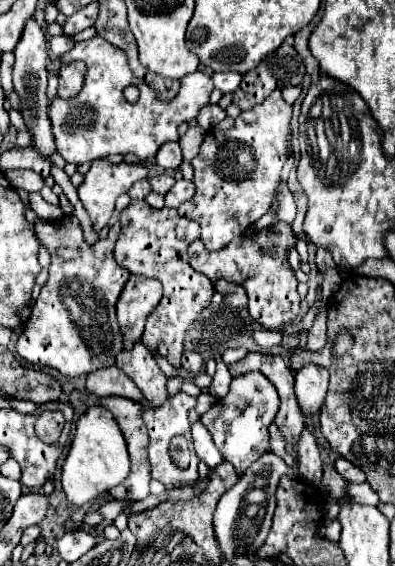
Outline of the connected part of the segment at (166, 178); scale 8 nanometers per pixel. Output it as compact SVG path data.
M157 175L157 177L151 177L149 181L151 181L151 189L161 195L165 195L171 189L171 185L175 183L175 179L171 175Z

